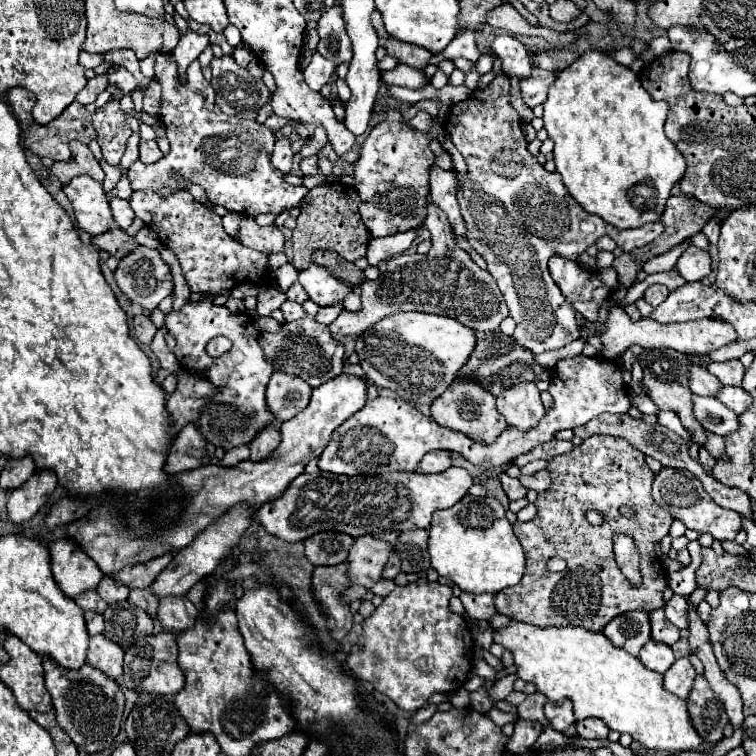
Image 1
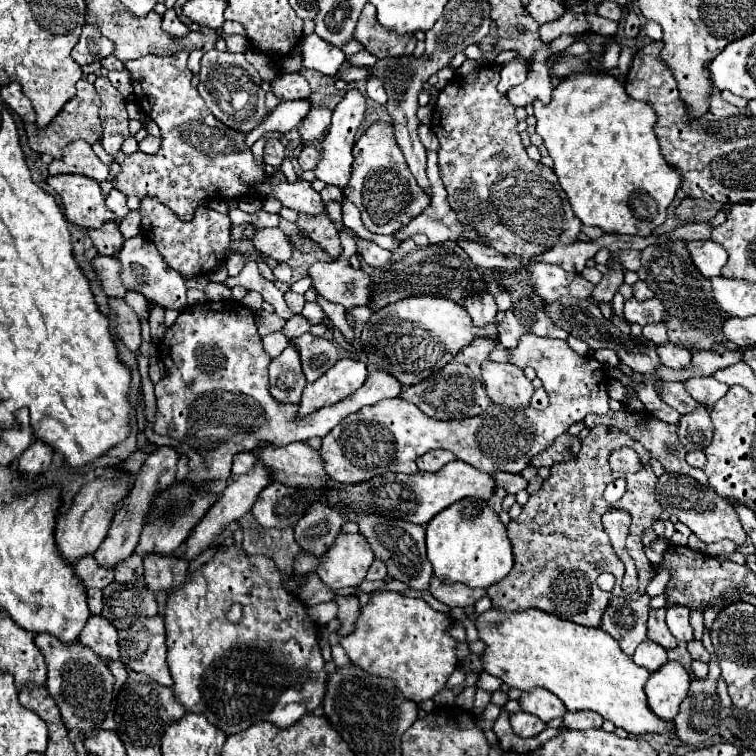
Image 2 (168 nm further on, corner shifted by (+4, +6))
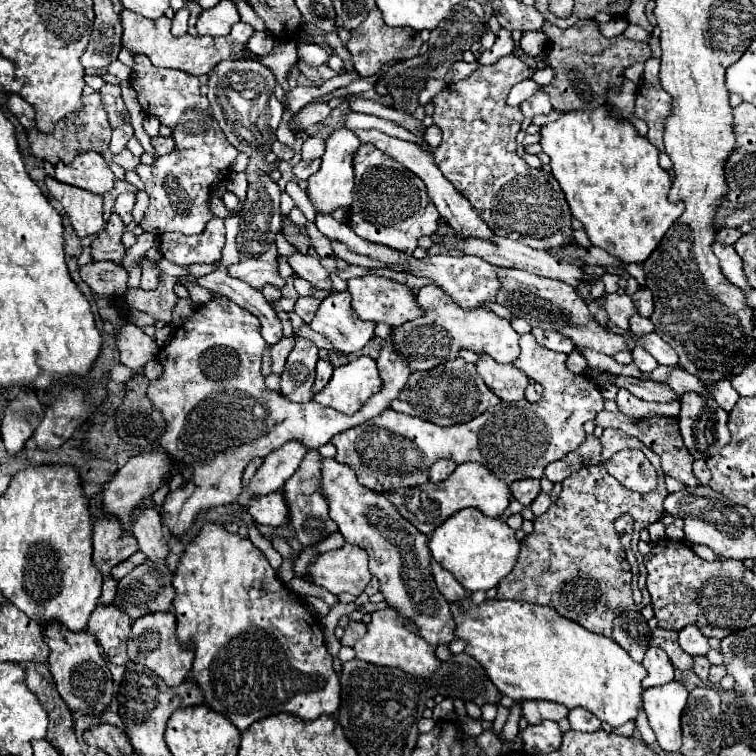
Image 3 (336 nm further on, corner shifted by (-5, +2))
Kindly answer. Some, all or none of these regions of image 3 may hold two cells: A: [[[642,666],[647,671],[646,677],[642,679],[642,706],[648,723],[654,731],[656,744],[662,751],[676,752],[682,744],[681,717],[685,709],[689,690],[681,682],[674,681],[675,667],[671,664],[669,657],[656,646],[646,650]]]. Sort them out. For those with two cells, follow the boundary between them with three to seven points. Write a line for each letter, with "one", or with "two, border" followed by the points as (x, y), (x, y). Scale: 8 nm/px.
A: two, border (673, 680), (659, 686), (645, 689)

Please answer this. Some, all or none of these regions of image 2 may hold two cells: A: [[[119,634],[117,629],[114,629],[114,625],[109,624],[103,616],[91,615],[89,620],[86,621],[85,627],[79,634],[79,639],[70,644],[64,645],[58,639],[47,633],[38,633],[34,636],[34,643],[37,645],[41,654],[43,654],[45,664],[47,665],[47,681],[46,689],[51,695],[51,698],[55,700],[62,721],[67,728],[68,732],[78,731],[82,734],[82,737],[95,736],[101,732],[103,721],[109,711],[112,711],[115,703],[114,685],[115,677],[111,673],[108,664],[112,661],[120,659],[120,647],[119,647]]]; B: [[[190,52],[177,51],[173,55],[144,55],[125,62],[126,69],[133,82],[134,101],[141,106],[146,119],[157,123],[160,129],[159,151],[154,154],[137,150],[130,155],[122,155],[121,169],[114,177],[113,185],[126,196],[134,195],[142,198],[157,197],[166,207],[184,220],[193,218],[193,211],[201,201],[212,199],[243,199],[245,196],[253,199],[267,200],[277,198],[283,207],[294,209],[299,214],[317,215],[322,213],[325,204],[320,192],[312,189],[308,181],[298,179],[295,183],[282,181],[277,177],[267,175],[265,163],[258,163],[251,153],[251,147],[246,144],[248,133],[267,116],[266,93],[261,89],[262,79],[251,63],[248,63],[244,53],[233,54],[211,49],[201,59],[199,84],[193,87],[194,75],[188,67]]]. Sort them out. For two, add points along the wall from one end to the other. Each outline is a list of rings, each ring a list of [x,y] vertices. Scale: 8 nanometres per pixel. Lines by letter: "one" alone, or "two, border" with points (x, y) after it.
A: two, border (78, 639), (80, 644), (90, 648), (107, 664)
B: two, border (197, 87), (196, 89), (206, 106), (221, 121), (230, 128), (241, 130), (247, 134)

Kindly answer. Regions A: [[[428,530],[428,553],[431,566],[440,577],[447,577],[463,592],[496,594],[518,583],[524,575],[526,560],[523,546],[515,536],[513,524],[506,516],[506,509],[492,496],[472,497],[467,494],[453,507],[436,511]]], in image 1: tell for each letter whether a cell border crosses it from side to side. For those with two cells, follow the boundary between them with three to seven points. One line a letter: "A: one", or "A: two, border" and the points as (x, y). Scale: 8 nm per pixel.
A: one

